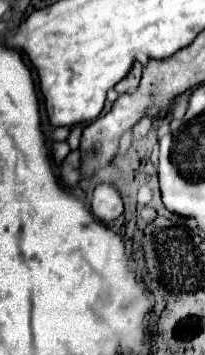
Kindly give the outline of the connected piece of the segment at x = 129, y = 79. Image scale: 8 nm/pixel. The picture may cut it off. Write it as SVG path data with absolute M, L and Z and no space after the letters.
M137 62L137 64L133 66L133 70L129 72L129 76L125 76L125 80L121 80L121 82L115 86L115 90L117 90L119 94L129 94L129 92L137 90L137 86L139 86L139 82L141 82L141 74L143 74L143 64Z

